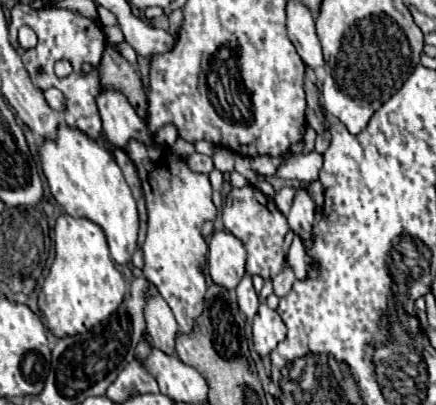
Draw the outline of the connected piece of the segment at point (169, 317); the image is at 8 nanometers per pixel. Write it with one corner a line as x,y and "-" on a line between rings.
151,283
145,293
145,323
147,323
147,335
153,341
153,345
157,345
157,349
165,353
175,355
175,335
179,331
179,325
165,299

